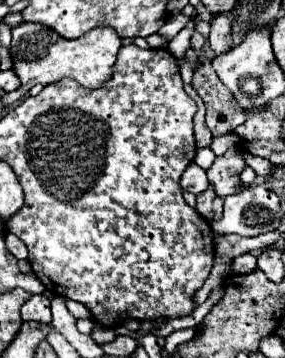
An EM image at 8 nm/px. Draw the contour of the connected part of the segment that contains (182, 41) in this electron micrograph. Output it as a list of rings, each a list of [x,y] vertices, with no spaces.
[[[193,18],[187,23],[187,26],[175,36],[168,44],[168,50],[176,59],[182,59],[188,48],[191,47],[190,39],[195,31],[195,21]]]

